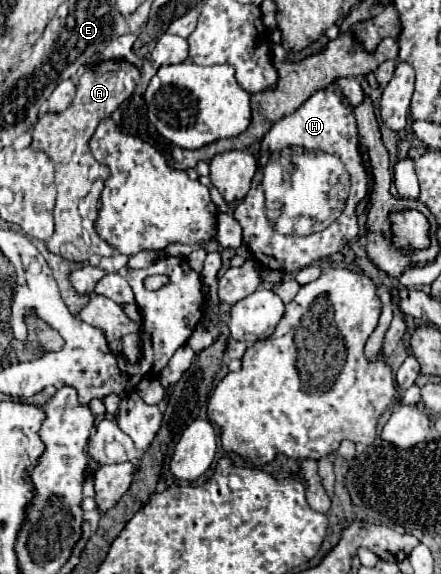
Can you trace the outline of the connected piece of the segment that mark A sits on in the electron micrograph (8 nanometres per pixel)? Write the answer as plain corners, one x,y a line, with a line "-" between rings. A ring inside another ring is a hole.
105,61
105,63
97,63
93,69
85,71
77,83
77,95
73,99
73,103
63,111
63,113
45,113
35,125
33,125
33,143
31,149
37,151
47,151
49,157
55,161
55,185
57,185
57,203
55,203
55,233
53,237
47,241
47,249
67,261
77,261
77,263
85,263
89,259
89,255
97,253
101,257
111,257
113,255
113,247
103,241
95,229
97,223
97,199
101,197
103,185
109,177
109,169
99,163
91,149
89,149
89,139
93,137
97,125
101,123
101,119
109,117
125,99
129,99
135,91
139,83
139,71
135,65
127,63
127,61

